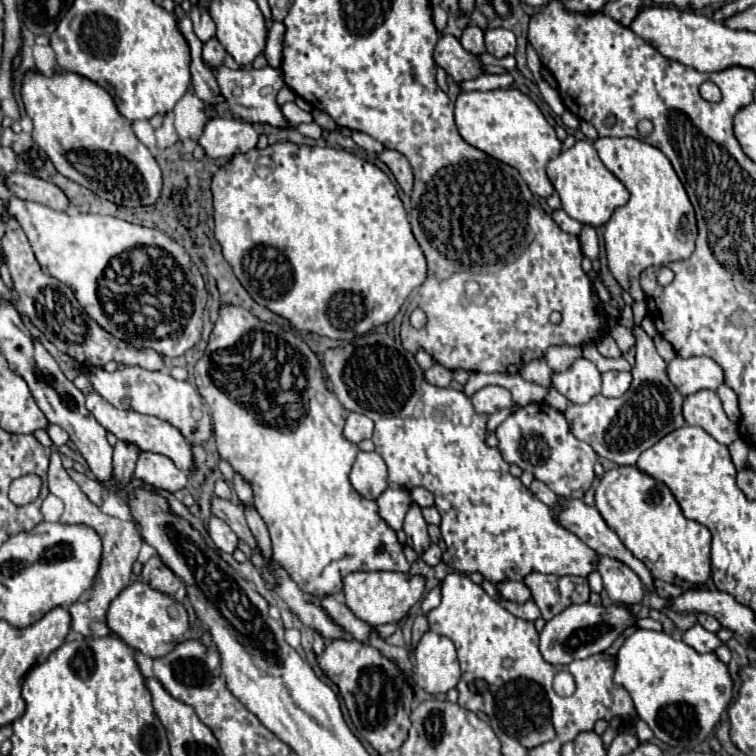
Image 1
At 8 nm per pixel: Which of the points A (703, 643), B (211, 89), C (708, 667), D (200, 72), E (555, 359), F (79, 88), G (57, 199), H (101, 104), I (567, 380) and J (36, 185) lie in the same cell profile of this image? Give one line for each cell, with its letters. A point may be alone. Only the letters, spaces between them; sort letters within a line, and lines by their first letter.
A
B D
C
E
F H
G J
I

